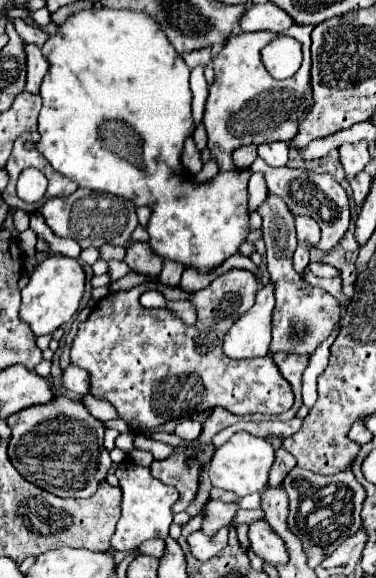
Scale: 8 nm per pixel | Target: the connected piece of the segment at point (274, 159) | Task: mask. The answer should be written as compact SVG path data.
M271 142L259 146L259 158L263 158L269 166L285 166L287 164L287 144L285 142Z

